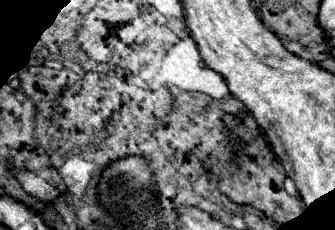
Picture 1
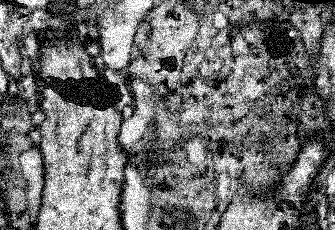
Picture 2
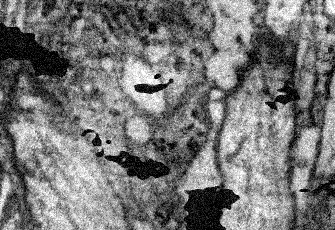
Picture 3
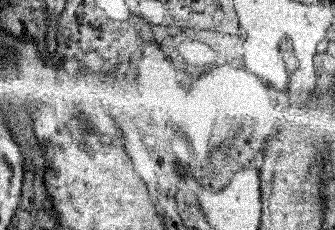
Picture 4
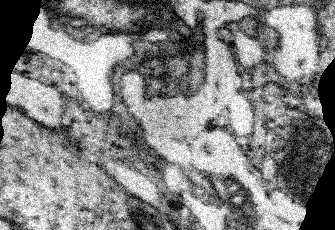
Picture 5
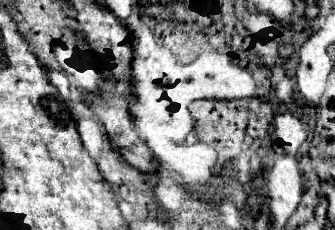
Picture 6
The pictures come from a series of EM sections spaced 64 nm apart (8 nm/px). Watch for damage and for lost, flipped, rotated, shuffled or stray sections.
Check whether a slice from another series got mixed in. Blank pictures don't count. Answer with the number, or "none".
none

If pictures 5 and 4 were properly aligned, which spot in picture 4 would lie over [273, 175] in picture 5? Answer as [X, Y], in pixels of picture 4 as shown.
[145, 8]

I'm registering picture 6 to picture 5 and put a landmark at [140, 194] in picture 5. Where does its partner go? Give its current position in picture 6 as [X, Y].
[83, 131]

